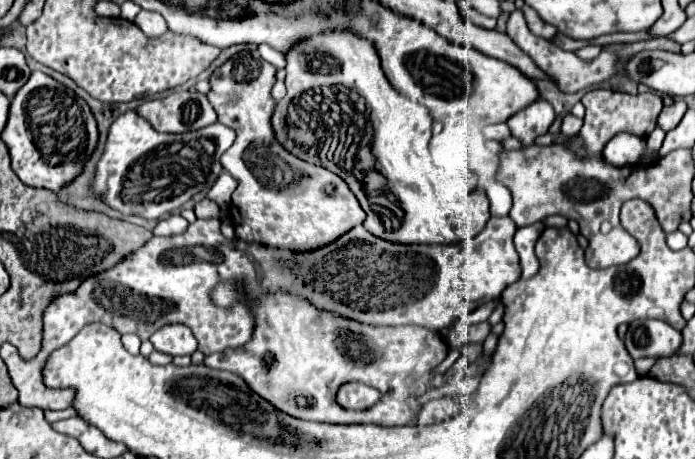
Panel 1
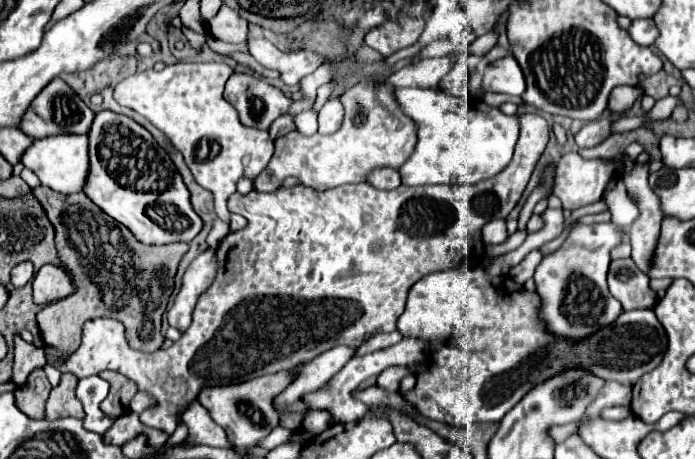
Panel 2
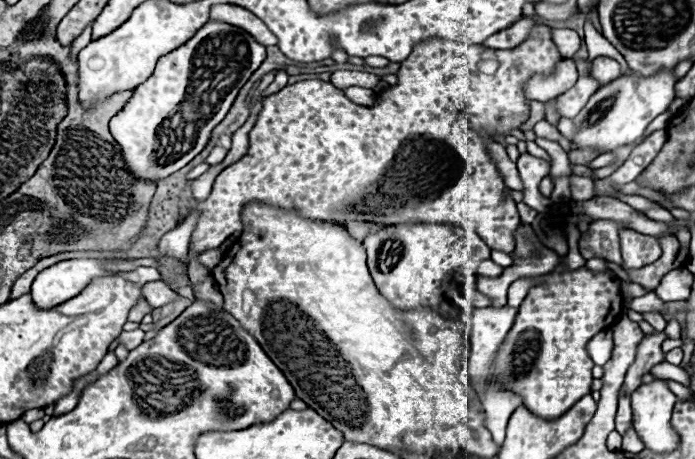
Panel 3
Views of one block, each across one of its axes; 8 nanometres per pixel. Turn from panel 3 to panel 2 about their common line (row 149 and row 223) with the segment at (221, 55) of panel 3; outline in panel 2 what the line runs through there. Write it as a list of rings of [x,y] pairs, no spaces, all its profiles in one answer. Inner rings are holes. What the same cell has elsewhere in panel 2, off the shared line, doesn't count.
[[[112,110],[96,112],[90,136],[90,174],[84,192],[94,200],[110,218],[124,224],[140,242],[146,244],[170,244],[190,242],[202,230],[202,218],[190,208],[190,190],[186,190],[182,174],[176,170],[168,152],[156,144],[152,134],[128,116]]]

